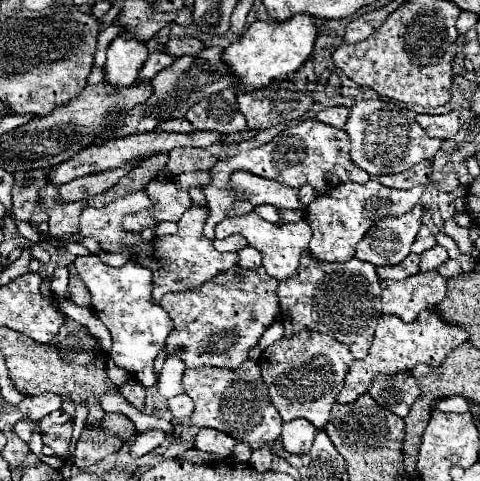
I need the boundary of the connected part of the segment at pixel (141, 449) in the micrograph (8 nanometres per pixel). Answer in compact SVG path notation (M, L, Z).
M147 430L147 432L141 432L141 434L137 434L135 442L129 446L129 454L133 458L139 458L139 456L151 452L153 448L157 448L163 440L165 440L165 432L163 430Z

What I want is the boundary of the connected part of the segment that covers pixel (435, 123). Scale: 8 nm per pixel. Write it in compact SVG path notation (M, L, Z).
M451 110L449 114L441 114L441 116L417 114L417 124L431 138L451 140L451 138L455 138L459 134L459 110Z

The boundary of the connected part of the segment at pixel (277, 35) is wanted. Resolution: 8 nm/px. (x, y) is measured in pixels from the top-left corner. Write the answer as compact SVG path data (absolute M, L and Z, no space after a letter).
M299 14L287 22L261 22L255 20L233 44L225 48L225 62L237 78L237 92L249 92L265 88L271 80L297 72L299 66L313 54L313 44L319 30L315 18Z

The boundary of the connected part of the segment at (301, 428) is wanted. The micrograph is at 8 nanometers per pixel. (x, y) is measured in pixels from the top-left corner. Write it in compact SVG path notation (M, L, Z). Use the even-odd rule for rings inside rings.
M295 418L295 420L283 424L281 442L283 442L285 450L289 450L291 454L303 454L311 448L315 432L317 432L317 428L311 426L311 422L307 422L305 418Z

